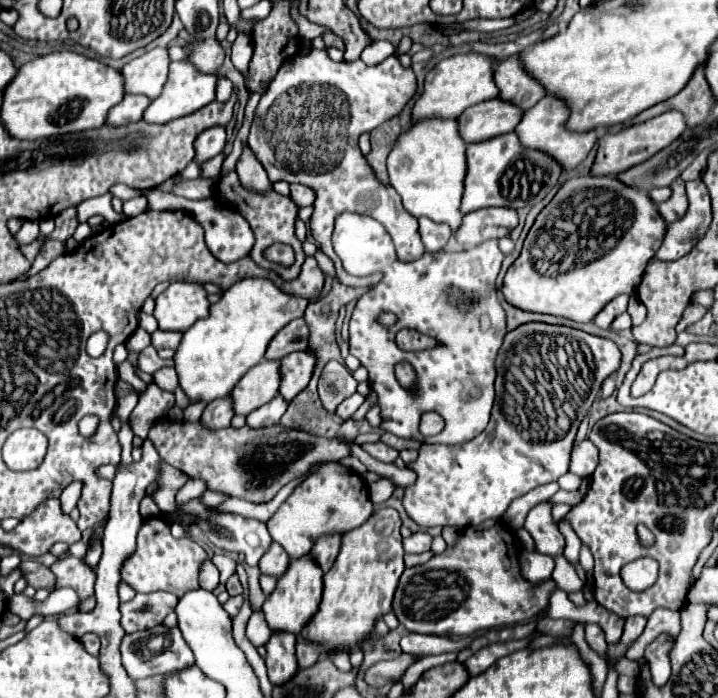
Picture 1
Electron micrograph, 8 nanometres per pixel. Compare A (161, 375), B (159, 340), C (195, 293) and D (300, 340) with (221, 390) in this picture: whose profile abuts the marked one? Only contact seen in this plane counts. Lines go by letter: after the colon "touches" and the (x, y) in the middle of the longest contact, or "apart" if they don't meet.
A: touches (176, 375)
B: touches (179, 342)
C: touches (199, 319)
D: touches (277, 332)

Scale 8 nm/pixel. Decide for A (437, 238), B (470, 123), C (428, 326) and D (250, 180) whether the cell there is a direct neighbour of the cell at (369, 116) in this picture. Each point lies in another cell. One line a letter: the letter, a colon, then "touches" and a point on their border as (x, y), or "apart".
A: touches (420, 236)
B: apart
C: touches (383, 227)
D: touches (255, 156)

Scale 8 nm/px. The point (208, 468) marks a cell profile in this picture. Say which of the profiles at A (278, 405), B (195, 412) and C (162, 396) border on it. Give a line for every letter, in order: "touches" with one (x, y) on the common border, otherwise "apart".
A: touches (260, 427)
B: touches (190, 422)
C: touches (153, 423)

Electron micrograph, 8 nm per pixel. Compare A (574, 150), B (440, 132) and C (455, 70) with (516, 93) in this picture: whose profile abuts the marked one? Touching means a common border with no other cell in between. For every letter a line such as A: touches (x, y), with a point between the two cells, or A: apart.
A: touches (536, 103)
B: apart
C: touches (494, 80)

